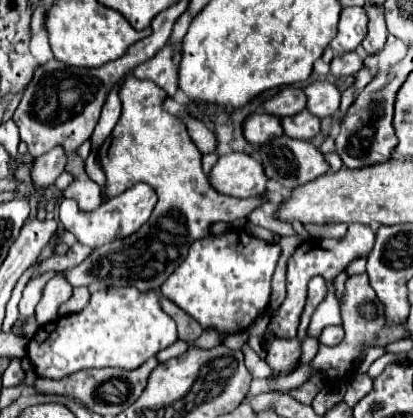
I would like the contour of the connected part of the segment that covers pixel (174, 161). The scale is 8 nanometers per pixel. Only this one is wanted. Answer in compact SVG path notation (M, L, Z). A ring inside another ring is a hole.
M128 75L120 85L118 95L122 101L122 115L110 137L98 149L98 161L106 175L104 193L116 193L116 189L128 189L134 183L144 181L156 189L158 203L152 221L138 229L138 233L94 249L80 265L60 273L72 287L98 281L114 287L134 285L138 291L146 293L158 289L166 281L166 277L186 259L192 241L206 237L206 229L210 229L212 223L232 223L246 217L252 209L262 205L262 201L258 197L224 197L212 185L206 185L202 153L190 139L186 125L162 109L166 93L158 85Z

